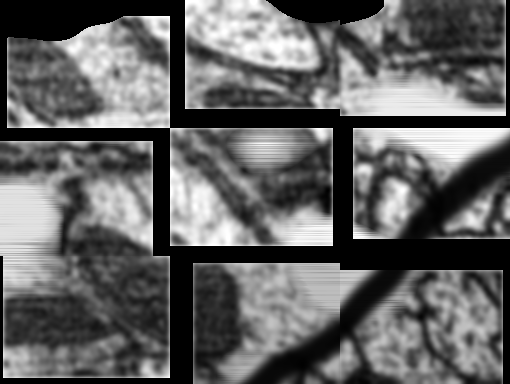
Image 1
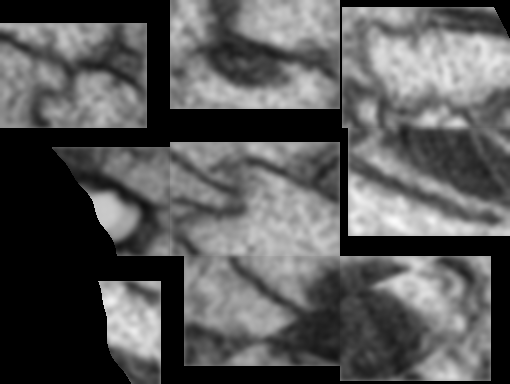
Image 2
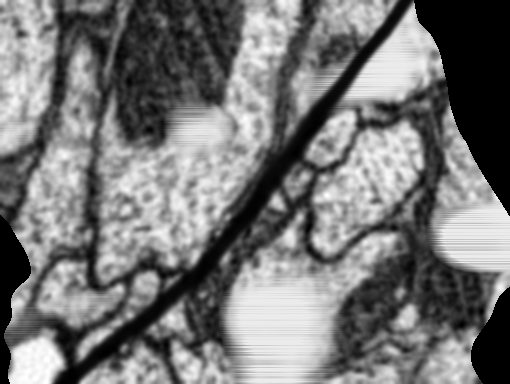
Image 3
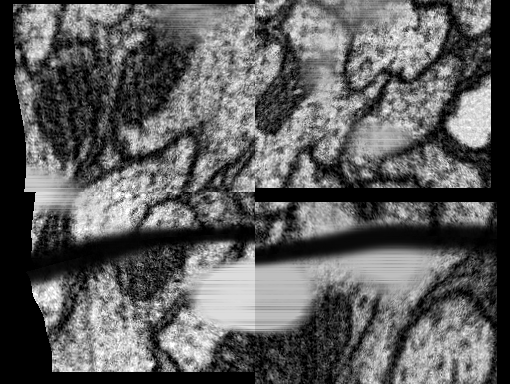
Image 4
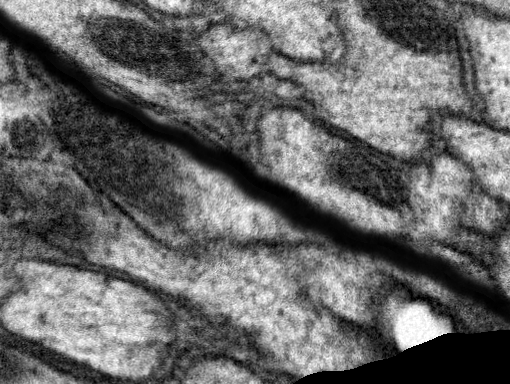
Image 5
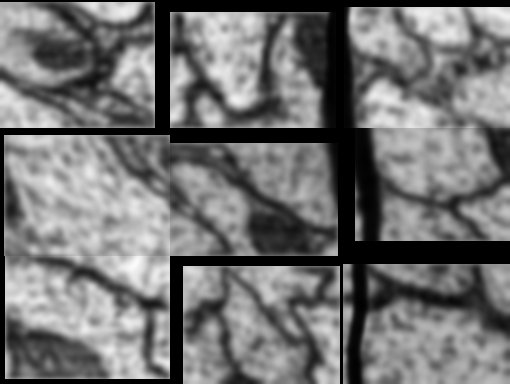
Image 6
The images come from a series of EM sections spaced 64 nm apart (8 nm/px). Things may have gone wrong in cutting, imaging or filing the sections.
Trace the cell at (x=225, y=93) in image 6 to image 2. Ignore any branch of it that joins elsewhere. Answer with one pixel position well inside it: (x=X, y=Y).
(x=407, y=69)

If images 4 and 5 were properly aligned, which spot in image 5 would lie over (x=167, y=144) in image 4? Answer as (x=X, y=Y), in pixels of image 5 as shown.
(x=354, y=38)

